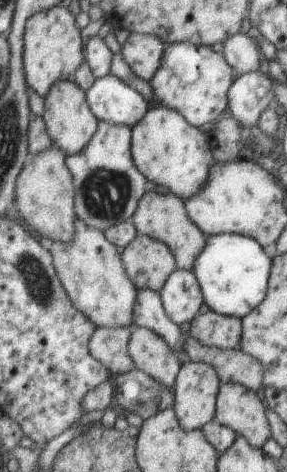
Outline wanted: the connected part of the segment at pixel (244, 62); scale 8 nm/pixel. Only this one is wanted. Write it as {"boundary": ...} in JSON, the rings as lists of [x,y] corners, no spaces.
{"boundary":[[[239,33],[236,37],[232,37],[224,44],[223,53],[238,76],[260,69],[260,60],[263,56],[253,34]]]}

